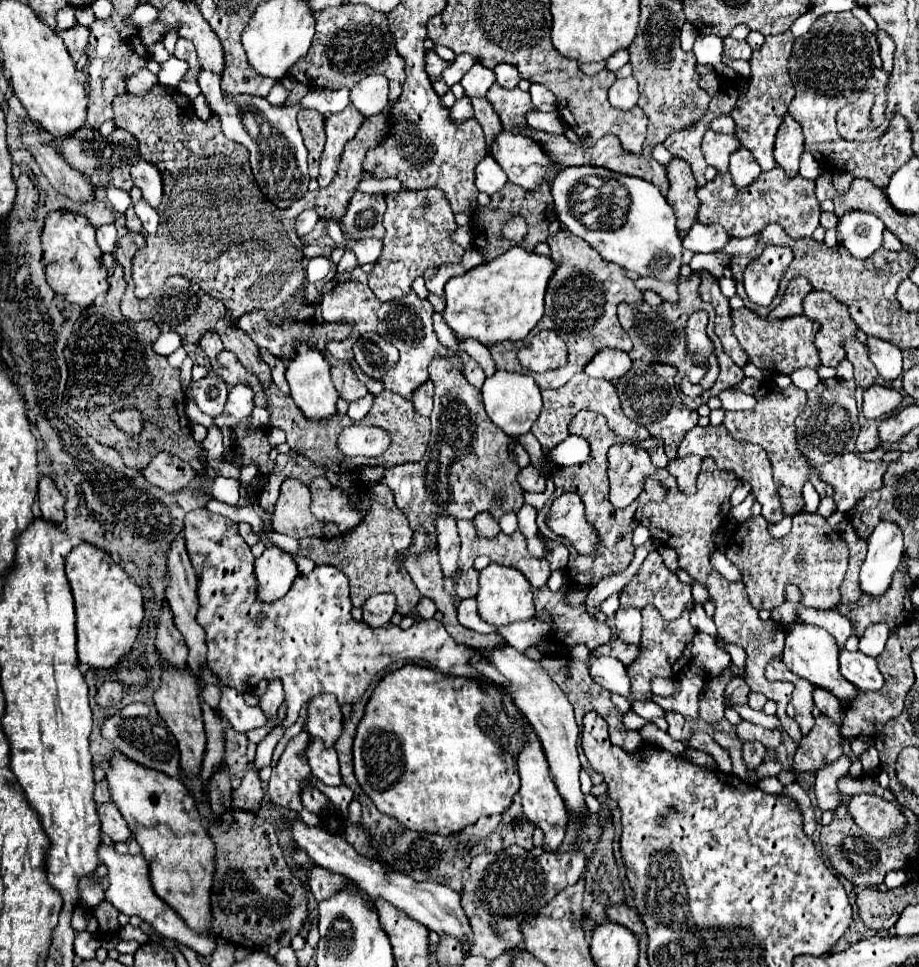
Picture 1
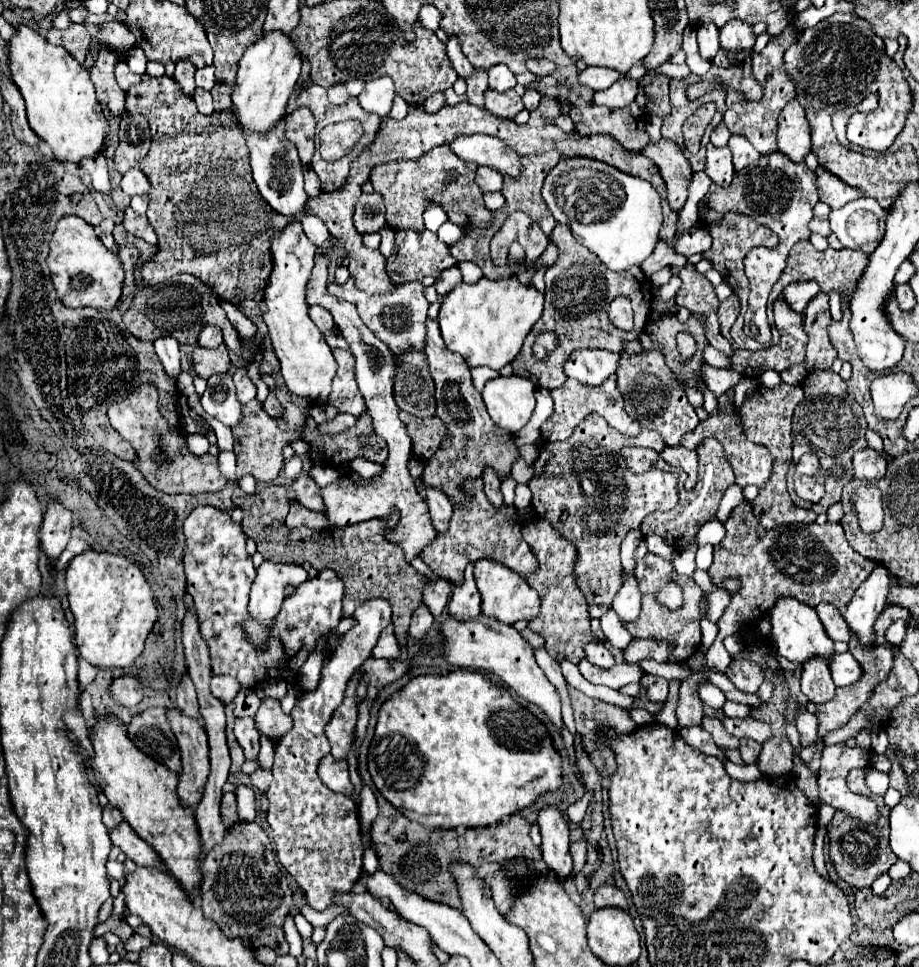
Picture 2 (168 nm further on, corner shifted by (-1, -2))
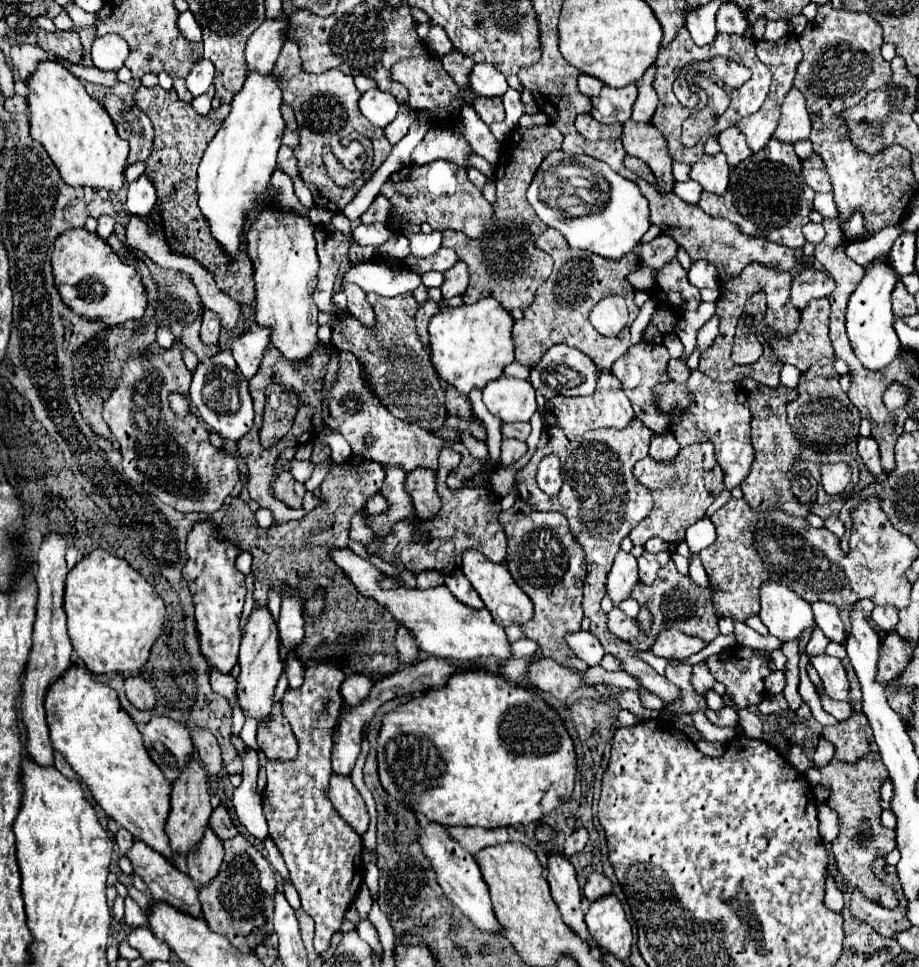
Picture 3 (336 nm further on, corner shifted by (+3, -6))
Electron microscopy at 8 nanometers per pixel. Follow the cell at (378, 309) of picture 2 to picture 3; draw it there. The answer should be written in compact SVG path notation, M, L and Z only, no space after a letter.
M346 285L344 287L346 297L348 297L348 311L352 317L356 317L364 327L374 327L376 325L376 317L374 311L370 307L370 303L366 303L364 299L364 291L356 285Z

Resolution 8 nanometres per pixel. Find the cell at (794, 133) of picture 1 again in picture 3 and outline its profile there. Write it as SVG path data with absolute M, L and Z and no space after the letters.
M792 89L784 103L778 129L774 131L774 139L784 143L796 143L810 137L810 117L806 111L806 101L798 89Z

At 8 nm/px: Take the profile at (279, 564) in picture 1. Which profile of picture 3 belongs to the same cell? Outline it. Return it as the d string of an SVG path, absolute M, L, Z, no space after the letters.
M254 607L248 623L244 625L242 643L240 643L240 677L238 677L238 703L246 711L246 717L254 717L256 721L264 721L270 715L272 693L284 671L284 661L278 649L278 627L268 611L268 607Z

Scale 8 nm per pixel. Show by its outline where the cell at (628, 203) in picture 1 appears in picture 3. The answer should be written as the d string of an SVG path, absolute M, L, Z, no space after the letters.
M552 151L528 187L528 203L536 215L548 227L558 229L572 247L610 261L618 261L630 253L652 225L648 219L648 201L640 193L640 187L588 155L570 157L562 151Z

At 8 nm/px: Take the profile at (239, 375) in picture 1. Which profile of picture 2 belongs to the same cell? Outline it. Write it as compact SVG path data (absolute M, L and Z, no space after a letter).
M226 345L216 347L216 349L196 347L192 353L192 361L194 361L194 371L204 379L208 379L214 373L226 373L230 367Z

